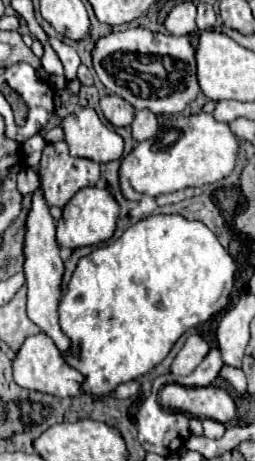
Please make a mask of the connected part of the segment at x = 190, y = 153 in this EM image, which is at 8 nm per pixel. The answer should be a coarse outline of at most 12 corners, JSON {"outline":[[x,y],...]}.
{"outline":[[208,113],[166,117],[120,165],[130,201],[230,175],[238,141]]}

